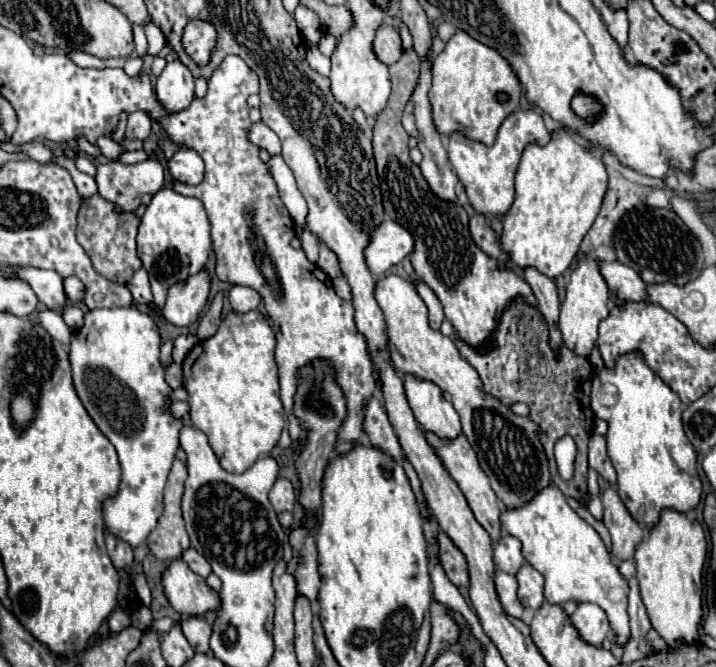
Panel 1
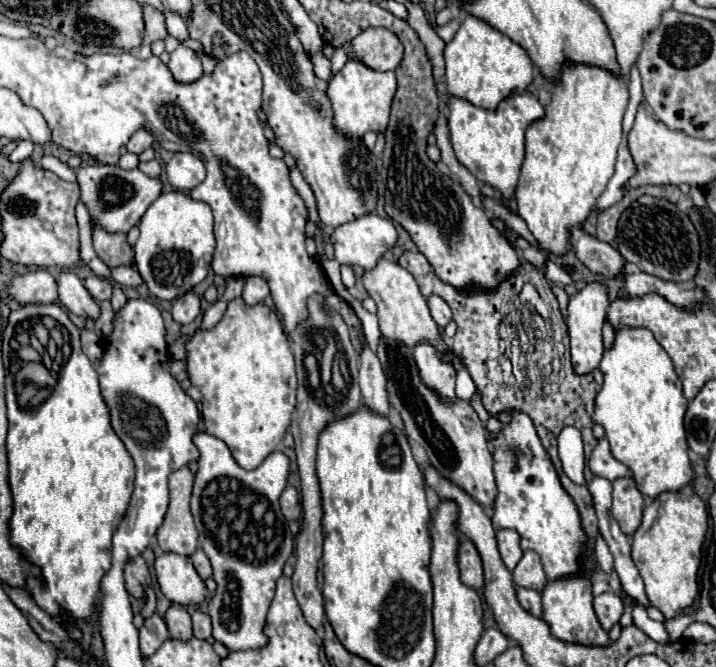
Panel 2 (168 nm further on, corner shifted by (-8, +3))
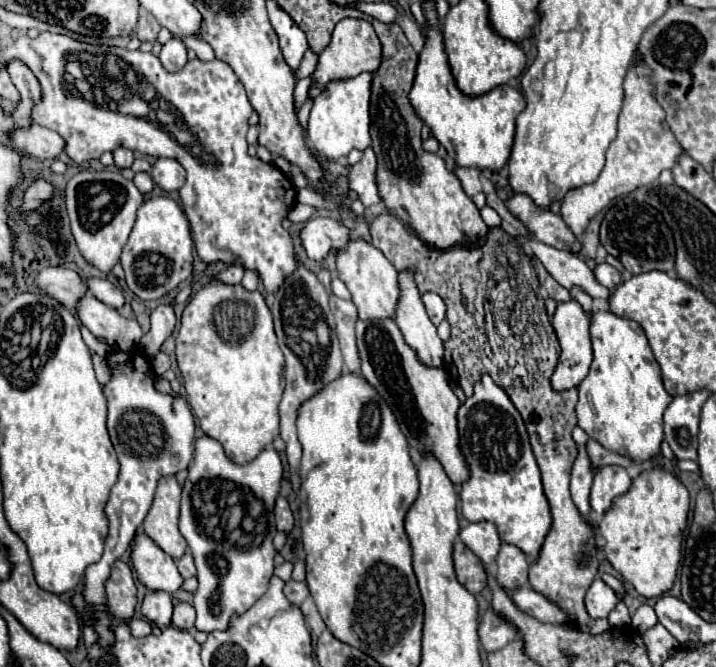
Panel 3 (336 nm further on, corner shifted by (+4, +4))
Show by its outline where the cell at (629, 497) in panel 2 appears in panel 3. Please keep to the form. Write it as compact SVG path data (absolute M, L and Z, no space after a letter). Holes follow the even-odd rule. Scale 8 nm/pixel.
M604 466L594 474L594 484L590 492L590 506L596 514L606 514L612 508L614 498L626 494L632 486L632 478L620 466Z

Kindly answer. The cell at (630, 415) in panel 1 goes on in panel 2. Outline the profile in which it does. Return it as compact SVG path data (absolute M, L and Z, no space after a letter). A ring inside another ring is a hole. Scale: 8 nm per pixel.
M620 327L612 347L604 351L598 369L604 375L604 383L594 401L592 421L604 427L612 455L630 467L638 491L656 499L664 491L678 491L688 485L694 475L684 433L688 399L684 399L672 359L654 339L652 331Z

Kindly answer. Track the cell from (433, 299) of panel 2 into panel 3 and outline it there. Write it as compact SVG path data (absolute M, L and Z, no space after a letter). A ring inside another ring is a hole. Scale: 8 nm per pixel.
M426 292L426 294L422 296L422 302L424 302L424 306L426 306L428 318L432 320L434 326L438 326L438 324L444 320L444 316L446 316L446 306L444 306L442 298L440 298L438 294Z

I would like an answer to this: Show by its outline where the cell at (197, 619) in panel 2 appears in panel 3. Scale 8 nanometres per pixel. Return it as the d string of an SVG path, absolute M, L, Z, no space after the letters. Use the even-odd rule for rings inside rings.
M180 602L174 606L174 616L172 616L172 624L180 630L188 630L194 632L194 620L196 620L196 612L190 604Z

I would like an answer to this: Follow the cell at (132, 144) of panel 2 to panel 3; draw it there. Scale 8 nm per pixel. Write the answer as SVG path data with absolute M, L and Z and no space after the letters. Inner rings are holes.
M120 146L120 148L114 150L114 162L116 162L118 168L130 168L132 162L134 162L134 152Z

